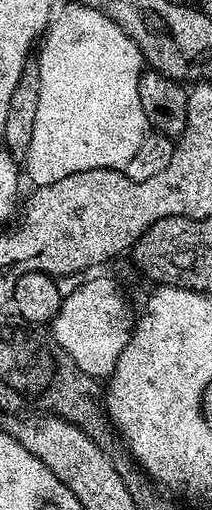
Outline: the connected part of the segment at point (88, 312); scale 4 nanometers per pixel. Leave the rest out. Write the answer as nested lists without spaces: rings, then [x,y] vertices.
[[[97,276],[62,299],[59,314],[55,314],[51,321],[51,335],[55,343],[73,359],[75,366],[83,370],[83,374],[108,378],[117,368],[119,354],[123,354],[133,336],[134,323],[135,312],[133,316],[120,286],[105,276]]]

